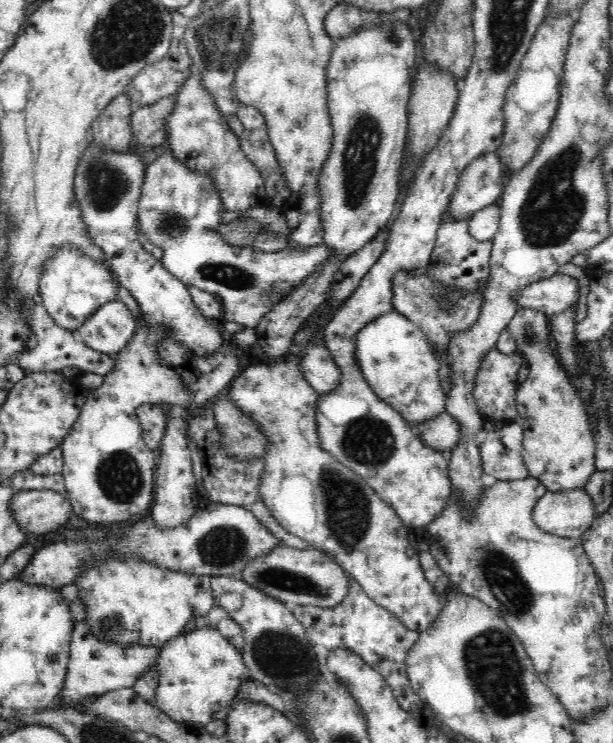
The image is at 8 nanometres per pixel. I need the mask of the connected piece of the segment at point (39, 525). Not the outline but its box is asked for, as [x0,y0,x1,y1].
[9,489,73,535]

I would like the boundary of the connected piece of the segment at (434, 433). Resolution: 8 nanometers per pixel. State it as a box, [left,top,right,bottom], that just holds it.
[412,410,459,455]

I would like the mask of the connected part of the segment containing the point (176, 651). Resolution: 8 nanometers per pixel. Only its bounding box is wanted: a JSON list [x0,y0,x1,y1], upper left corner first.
[156,626,248,726]

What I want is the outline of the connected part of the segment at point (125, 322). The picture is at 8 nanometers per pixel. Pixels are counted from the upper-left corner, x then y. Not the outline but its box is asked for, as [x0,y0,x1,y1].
[74,300,136,356]

